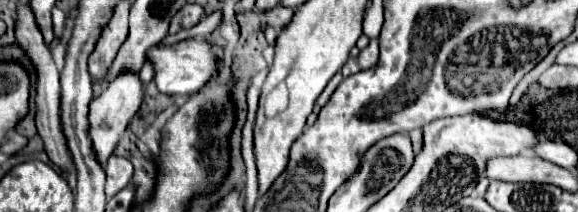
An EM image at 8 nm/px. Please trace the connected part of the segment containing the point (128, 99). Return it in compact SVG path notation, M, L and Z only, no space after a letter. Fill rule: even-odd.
M123 72L123 74L115 74L115 78L107 84L107 88L97 98L93 98L91 110L89 110L89 126L91 126L89 136L91 136L95 154L101 164L105 164L107 158L113 154L121 134L129 126L131 118L137 114L137 110L143 102L143 96L145 96L145 86L139 80L139 74Z

